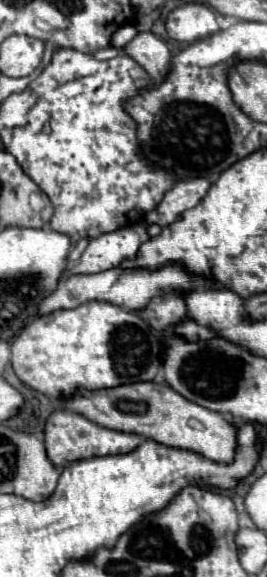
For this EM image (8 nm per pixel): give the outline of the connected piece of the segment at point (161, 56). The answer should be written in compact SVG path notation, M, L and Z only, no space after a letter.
M139 32L123 52L133 58L153 78L153 82L161 82L167 76L171 52L153 32Z

